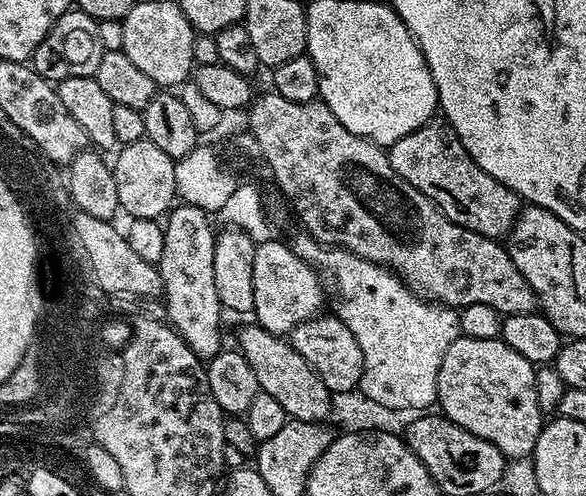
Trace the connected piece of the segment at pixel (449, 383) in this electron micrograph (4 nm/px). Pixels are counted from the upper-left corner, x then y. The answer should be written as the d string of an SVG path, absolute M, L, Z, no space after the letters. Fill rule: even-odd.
M459 336L440 364L437 405L444 417L464 432L496 444L507 460L529 459L544 425L544 415L536 404L535 369L535 363L512 352L501 337L476 340Z

